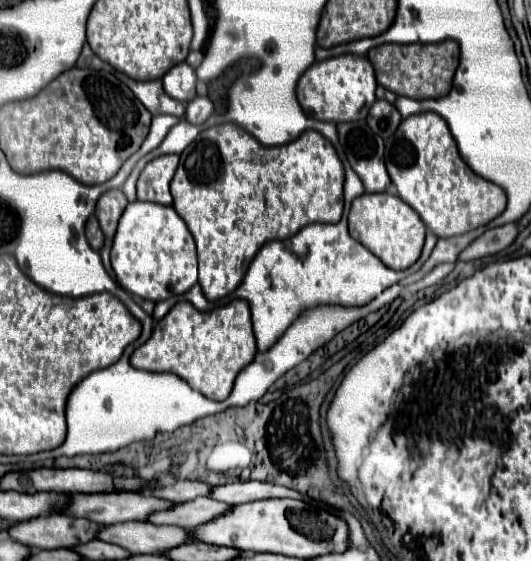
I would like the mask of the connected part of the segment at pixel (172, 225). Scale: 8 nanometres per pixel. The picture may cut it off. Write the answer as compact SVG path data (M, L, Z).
M128 203L112 241L110 263L122 289L154 303L186 293L198 279L196 245L186 223L172 207L158 203Z

